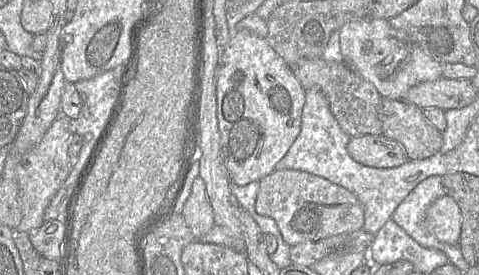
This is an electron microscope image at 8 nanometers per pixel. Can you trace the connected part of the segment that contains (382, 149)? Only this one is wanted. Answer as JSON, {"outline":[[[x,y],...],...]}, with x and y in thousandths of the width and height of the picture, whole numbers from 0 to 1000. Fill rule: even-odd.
{"outline":[[[800,487],[733,498],[724,545],[743,589],[779,611],[823,611],[854,582],[839,531]]]}

